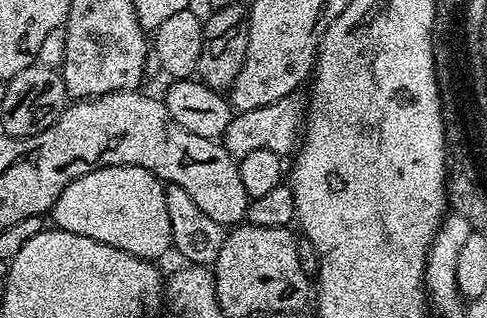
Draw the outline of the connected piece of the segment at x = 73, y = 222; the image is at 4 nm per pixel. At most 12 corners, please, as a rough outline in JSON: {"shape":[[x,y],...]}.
{"shape":[[98,166],[55,200],[58,230],[158,260],[173,245],[165,186]]}

